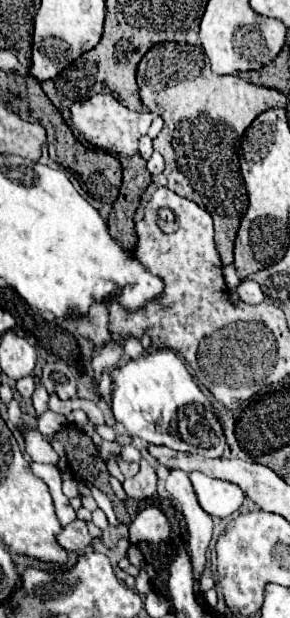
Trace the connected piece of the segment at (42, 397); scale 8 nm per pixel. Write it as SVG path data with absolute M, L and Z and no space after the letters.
M33 375L33 379L35 379L35 393L33 393L33 407L35 407L37 415L41 415L43 411L47 411L47 409L49 409L49 407L47 407L47 401L49 401L49 393L45 391L45 387L43 387L43 383L41 383L41 379L39 379L39 377L35 377L35 375Z

